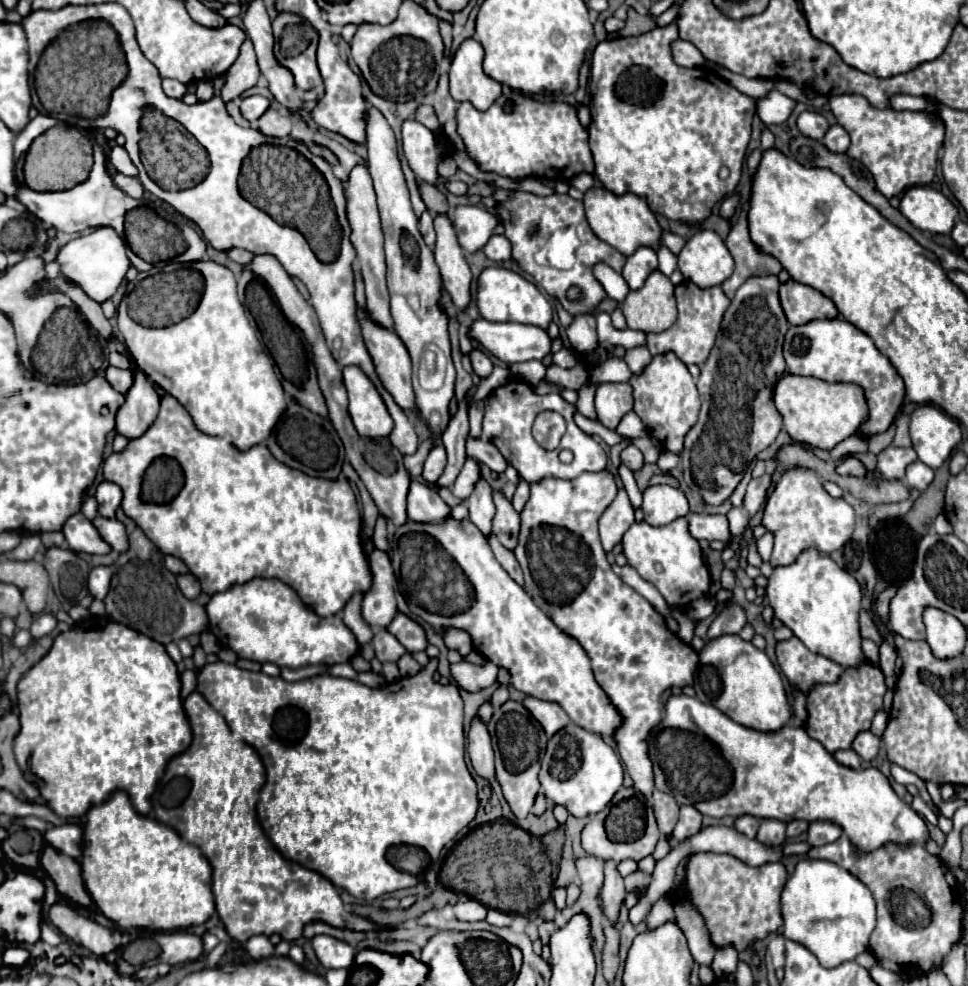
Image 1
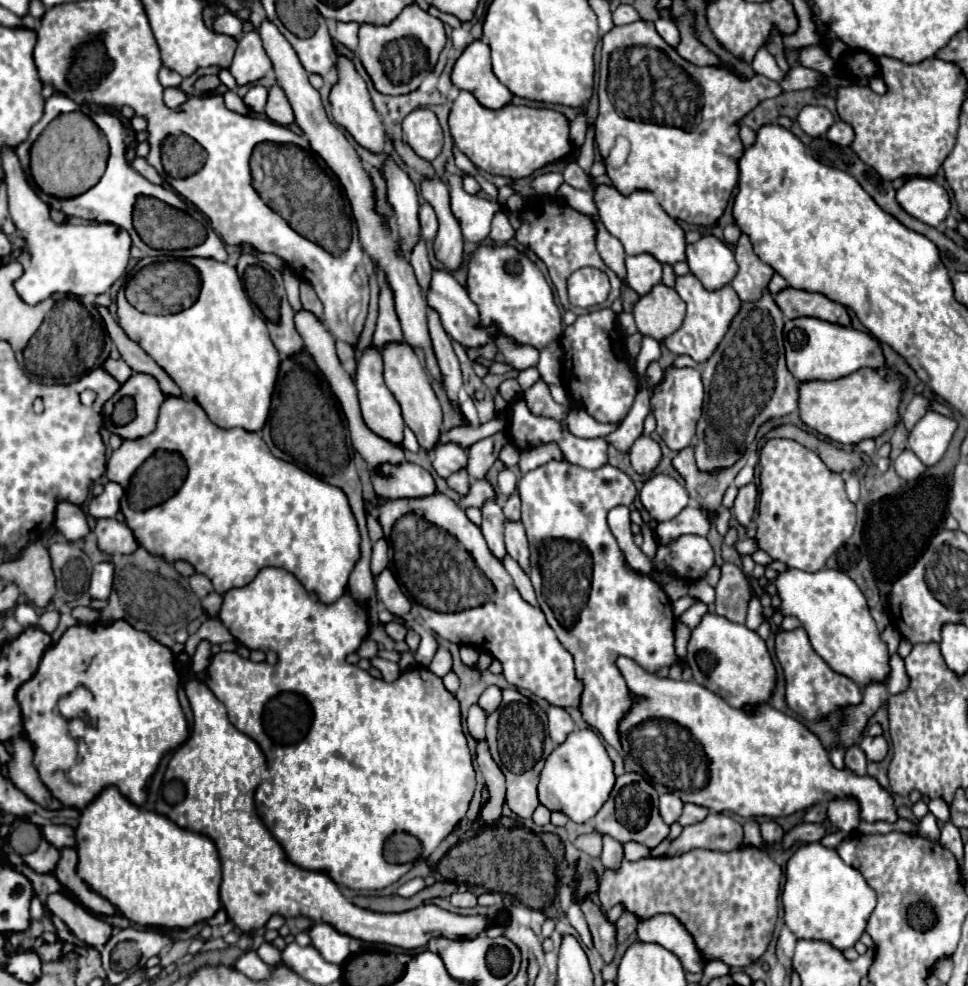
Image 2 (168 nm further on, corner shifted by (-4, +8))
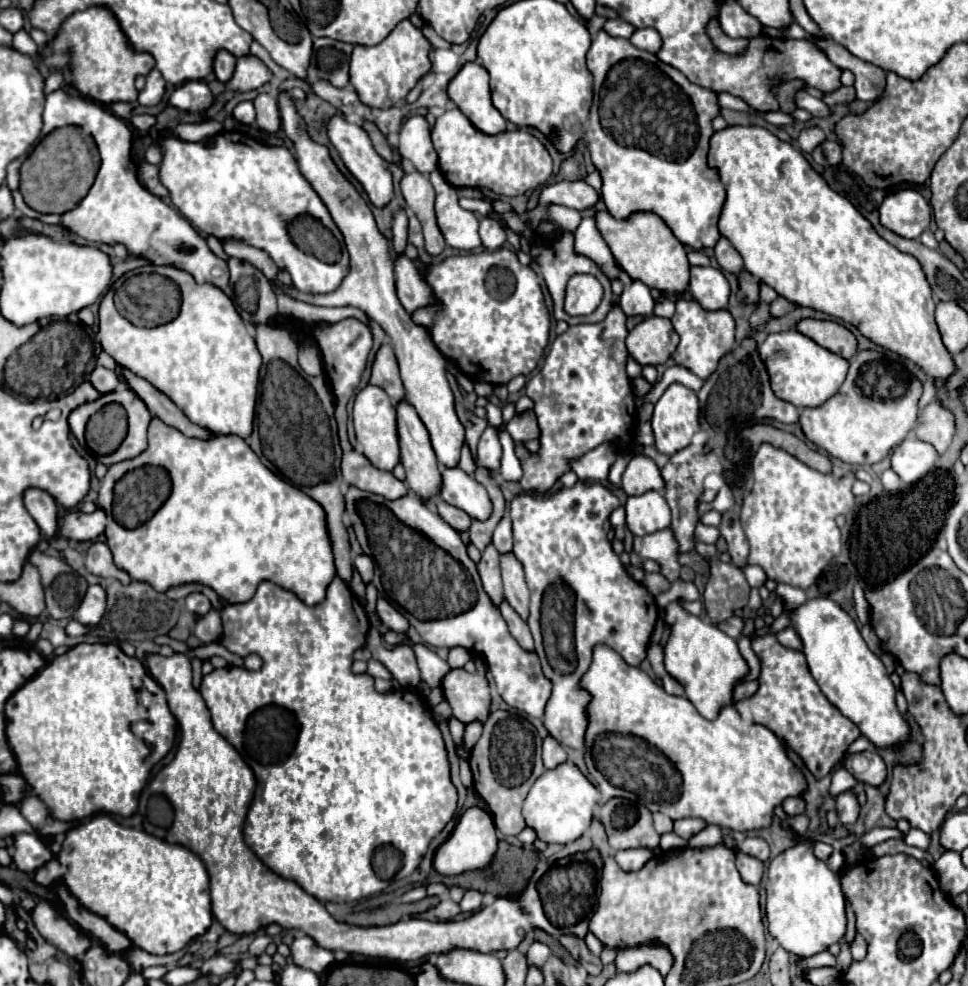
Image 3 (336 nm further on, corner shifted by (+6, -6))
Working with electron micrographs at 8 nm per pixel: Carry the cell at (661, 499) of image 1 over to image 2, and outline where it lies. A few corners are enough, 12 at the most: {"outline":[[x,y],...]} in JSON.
{"outline":[[658,473],[640,489],[654,521],[670,521],[690,503],[674,477]]}

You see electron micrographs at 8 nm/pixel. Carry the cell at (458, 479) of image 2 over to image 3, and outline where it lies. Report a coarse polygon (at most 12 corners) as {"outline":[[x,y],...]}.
{"outline":[[440,497],[436,511],[456,531],[470,527],[470,517],[462,509],[448,505]]}

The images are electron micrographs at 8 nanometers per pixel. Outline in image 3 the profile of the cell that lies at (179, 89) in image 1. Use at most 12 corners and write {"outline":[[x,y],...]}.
{"outline":[[158,69],[146,75],[146,87],[138,103],[152,107],[162,101],[166,81]]}

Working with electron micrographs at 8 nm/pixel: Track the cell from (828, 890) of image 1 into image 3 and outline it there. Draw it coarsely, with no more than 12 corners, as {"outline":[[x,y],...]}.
{"outline":[[810,839],[772,859],[770,935],[812,957],[844,939],[836,873]]}

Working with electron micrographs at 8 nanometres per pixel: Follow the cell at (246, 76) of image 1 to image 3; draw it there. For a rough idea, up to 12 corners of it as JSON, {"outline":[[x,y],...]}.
{"outline":[[238,57],[230,91],[262,87],[272,73],[258,57]]}

